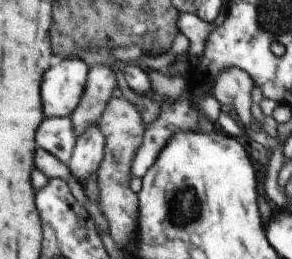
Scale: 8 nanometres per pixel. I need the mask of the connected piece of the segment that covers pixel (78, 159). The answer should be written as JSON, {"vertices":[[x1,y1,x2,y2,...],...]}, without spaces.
{"vertices":[[98,123,81,137,76,138,76,147,72,151,72,159,68,163,71,175,79,183,89,178,99,169,104,154,105,138,98,128]]}

